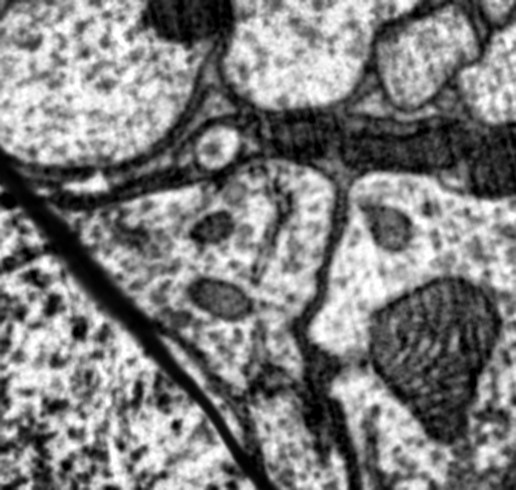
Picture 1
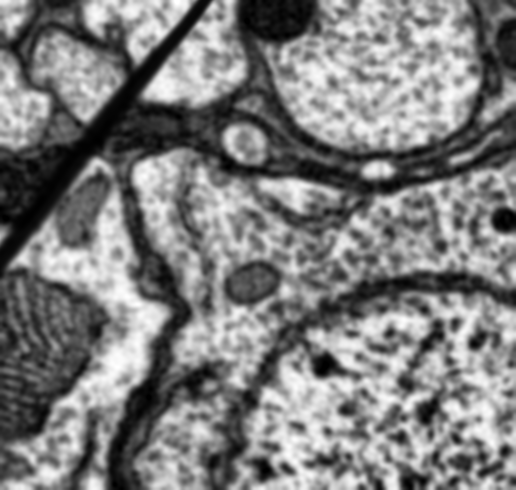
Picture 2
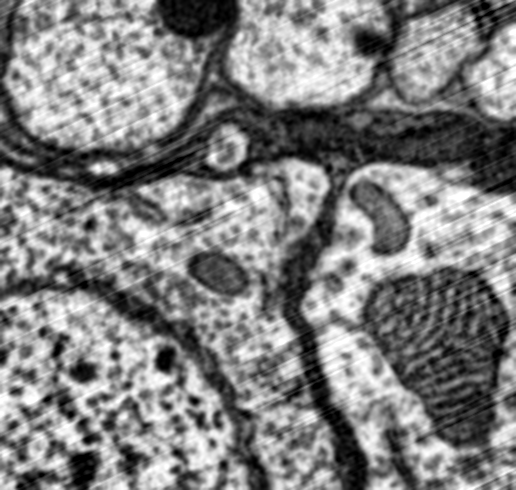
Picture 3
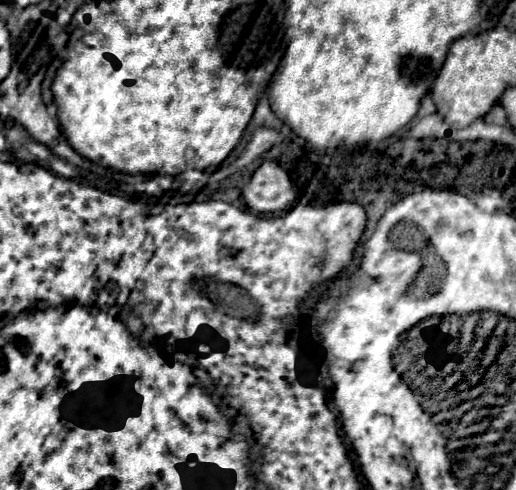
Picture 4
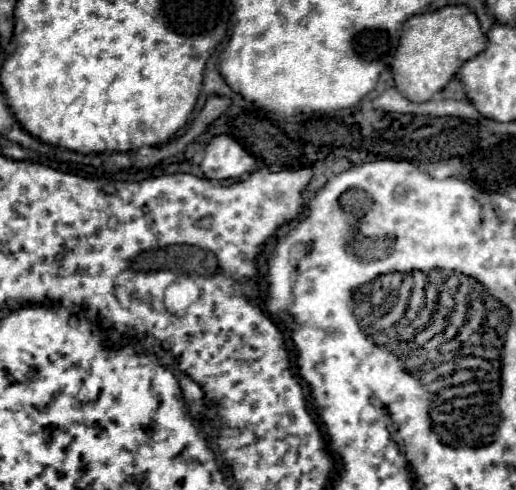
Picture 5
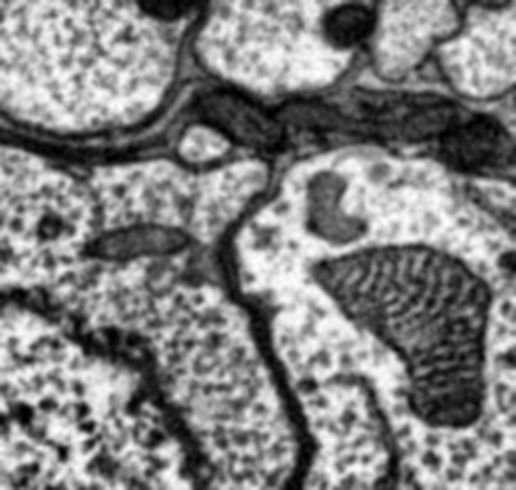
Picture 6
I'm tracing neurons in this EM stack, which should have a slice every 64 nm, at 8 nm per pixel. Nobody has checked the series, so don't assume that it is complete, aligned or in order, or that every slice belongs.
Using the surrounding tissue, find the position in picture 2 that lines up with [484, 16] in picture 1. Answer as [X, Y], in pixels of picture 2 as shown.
[21, 37]

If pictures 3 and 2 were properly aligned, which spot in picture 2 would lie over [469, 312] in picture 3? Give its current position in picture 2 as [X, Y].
[0, 316]

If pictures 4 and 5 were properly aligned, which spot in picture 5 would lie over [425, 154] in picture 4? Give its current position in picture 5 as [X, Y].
[383, 126]

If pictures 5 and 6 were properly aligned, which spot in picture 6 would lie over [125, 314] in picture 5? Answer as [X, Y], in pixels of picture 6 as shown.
[104, 297]

